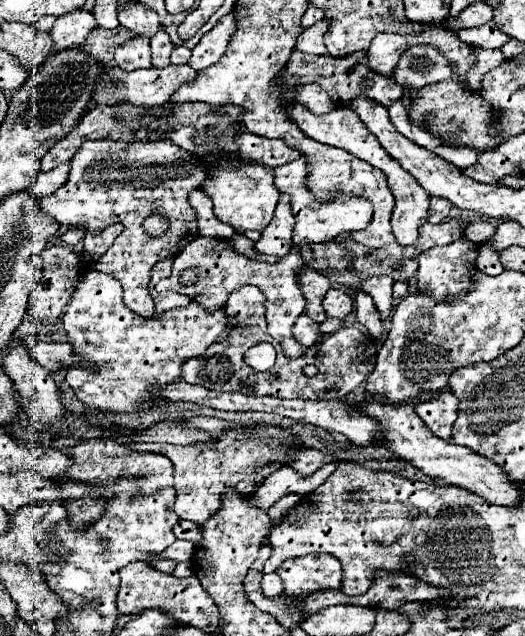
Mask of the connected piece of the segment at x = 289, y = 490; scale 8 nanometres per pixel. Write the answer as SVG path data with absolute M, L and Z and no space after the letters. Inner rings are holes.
M331 462L313 472L311 476L303 476L285 464L283 470L277 470L269 478L265 478L263 486L251 496L251 500L261 510L269 510L285 494L299 494L299 496L311 494L317 486L321 486L329 478L329 474L333 474L335 466L337 462Z

